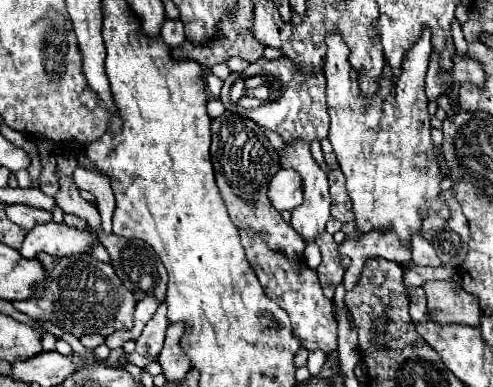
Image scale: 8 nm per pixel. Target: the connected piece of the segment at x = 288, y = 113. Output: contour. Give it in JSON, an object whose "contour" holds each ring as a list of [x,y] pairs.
{"contour":[[[260,58],[256,62],[252,62],[244,72],[236,74],[232,72],[226,80],[224,80],[224,86],[222,86],[222,96],[220,100],[224,102],[224,106],[228,110],[236,110],[236,104],[232,104],[230,100],[230,86],[238,80],[238,78],[248,78],[248,76],[264,76],[264,78],[270,78],[274,82],[280,84],[280,96],[272,102],[264,102],[260,108],[254,108],[254,110],[248,110],[248,118],[252,122],[256,122],[258,126],[264,126],[264,128],[270,128],[274,132],[278,132],[284,142],[292,142],[290,138],[294,140],[306,140],[308,144],[312,140],[322,140],[328,136],[328,126],[330,126],[330,118],[328,118],[328,110],[326,110],[326,78],[322,72],[316,72],[316,74],[308,74],[308,72],[302,72],[290,58],[276,58],[276,60],[268,60],[268,58]]]}

